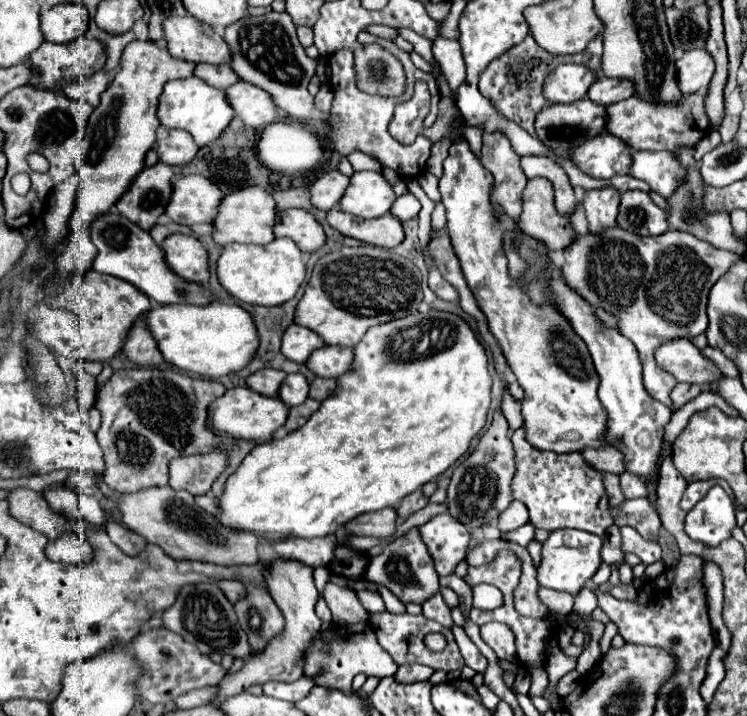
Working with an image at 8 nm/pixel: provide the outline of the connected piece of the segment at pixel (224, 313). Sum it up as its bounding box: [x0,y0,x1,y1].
[143,300,259,378]

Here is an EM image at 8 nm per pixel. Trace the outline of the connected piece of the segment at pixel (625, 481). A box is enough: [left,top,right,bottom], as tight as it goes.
[619,472,647,499]

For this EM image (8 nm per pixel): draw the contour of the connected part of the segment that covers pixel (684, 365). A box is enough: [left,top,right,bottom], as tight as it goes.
[655,338,723,386]

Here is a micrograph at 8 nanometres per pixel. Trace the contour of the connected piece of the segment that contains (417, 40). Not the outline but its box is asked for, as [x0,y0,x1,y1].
[397,28,439,68]

